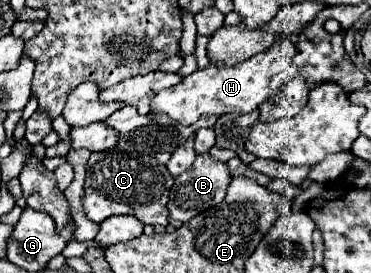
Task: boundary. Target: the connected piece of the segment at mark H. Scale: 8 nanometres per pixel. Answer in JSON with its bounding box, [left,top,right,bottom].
[152,37,294,125]

